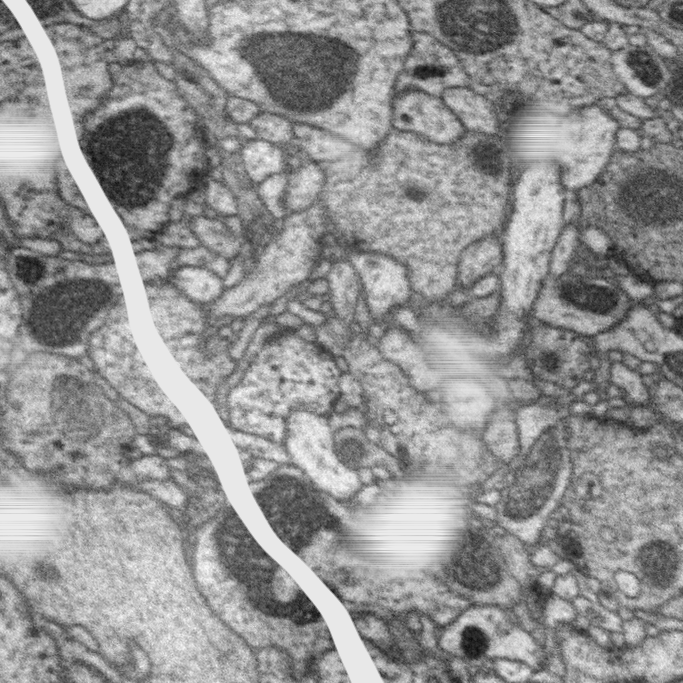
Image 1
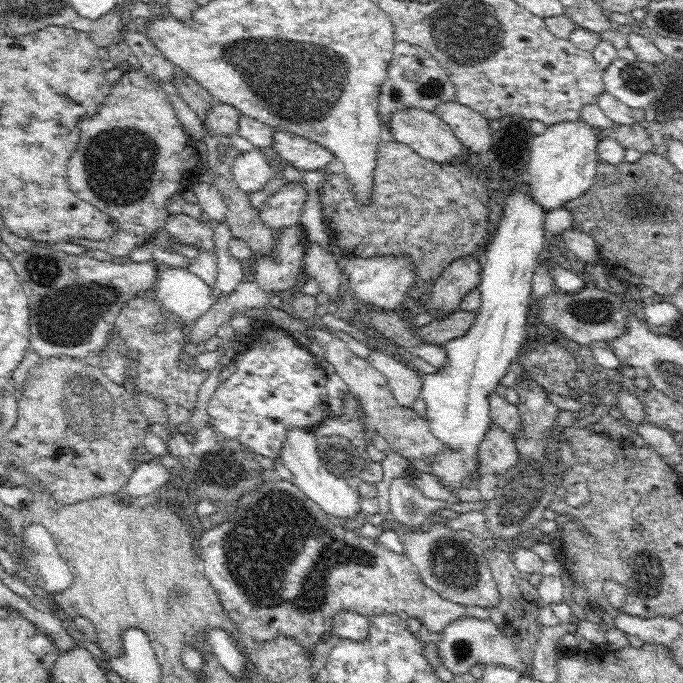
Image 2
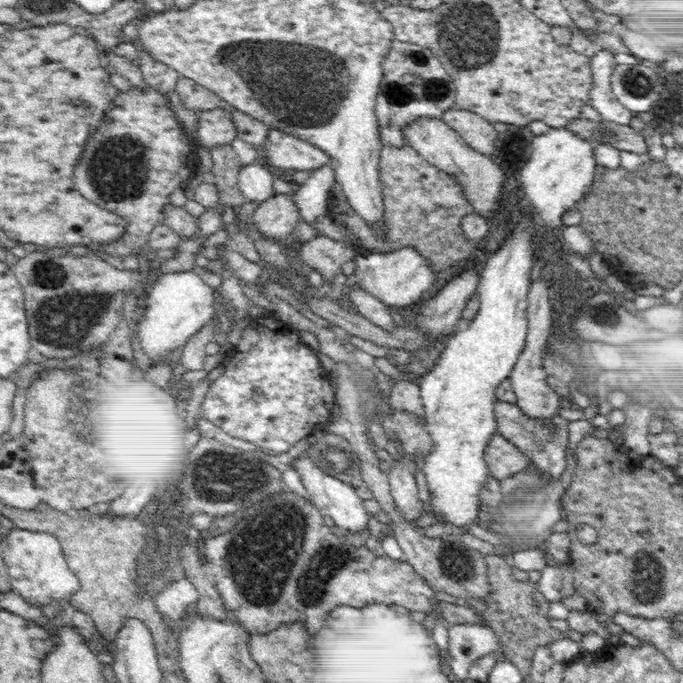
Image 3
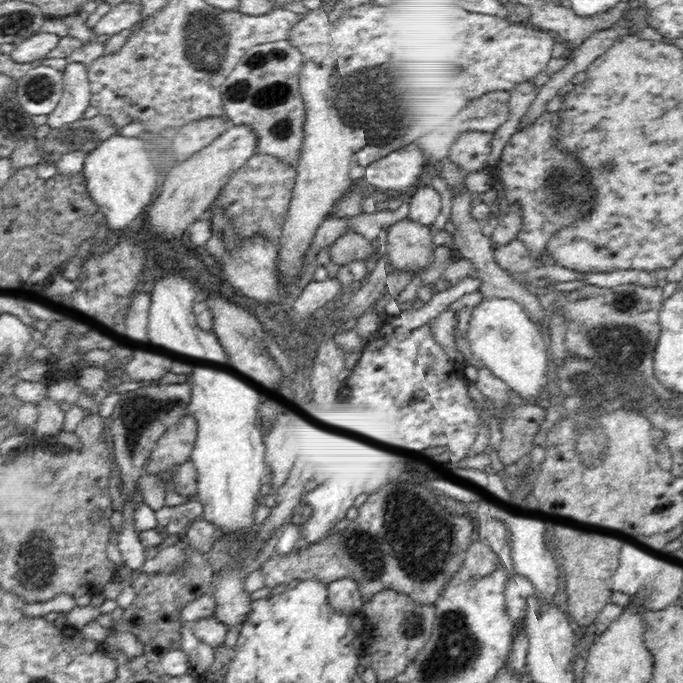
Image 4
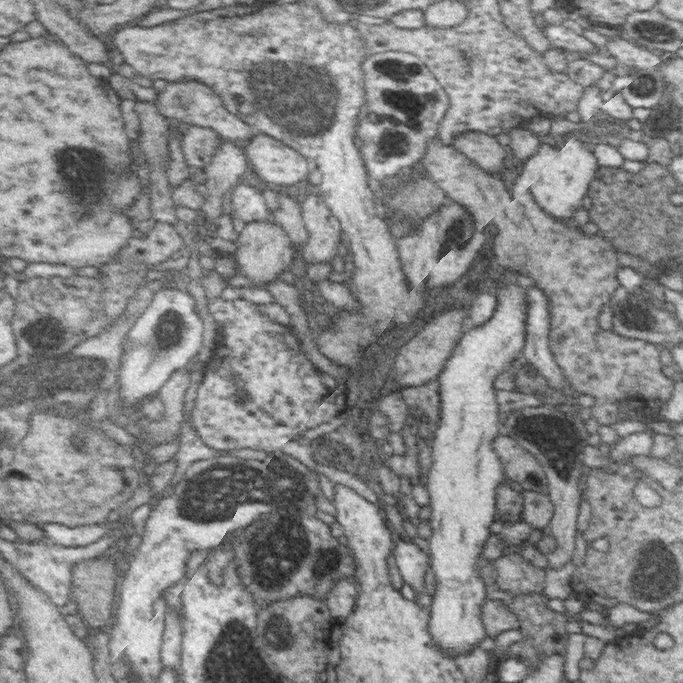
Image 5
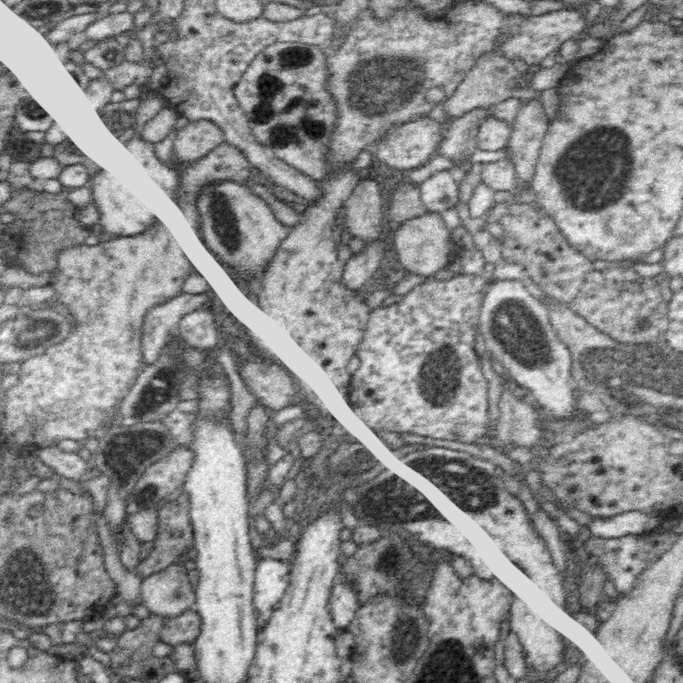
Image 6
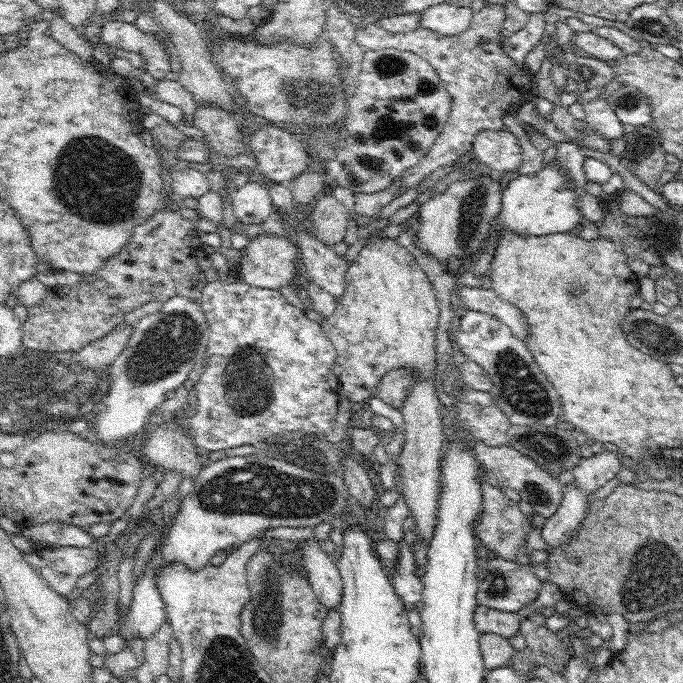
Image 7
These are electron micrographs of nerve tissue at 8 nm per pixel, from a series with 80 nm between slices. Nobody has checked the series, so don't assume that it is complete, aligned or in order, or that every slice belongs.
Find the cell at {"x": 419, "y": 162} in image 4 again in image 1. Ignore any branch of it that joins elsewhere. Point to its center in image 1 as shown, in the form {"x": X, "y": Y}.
{"x": 325, "y": 147}

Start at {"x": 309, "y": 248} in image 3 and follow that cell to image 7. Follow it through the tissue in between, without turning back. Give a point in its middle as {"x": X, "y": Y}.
{"x": 330, "y": 217}

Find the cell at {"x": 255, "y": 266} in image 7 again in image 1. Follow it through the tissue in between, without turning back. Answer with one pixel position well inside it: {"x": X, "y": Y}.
{"x": 306, "y": 183}

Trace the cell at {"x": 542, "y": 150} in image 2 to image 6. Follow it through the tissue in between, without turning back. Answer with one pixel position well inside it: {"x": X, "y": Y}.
{"x": 128, "y": 203}

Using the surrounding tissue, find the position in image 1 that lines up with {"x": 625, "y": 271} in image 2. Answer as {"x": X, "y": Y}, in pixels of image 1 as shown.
{"x": 641, "y": 263}

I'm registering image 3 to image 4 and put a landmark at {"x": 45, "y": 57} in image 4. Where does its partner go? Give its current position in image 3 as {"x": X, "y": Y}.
{"x": 631, "y": 57}

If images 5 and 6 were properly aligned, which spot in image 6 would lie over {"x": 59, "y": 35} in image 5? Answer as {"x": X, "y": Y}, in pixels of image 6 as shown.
{"x": 628, "y": 16}

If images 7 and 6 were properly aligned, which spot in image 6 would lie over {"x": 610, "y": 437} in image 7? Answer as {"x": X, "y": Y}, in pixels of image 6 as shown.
{"x": 70, "y": 439}

